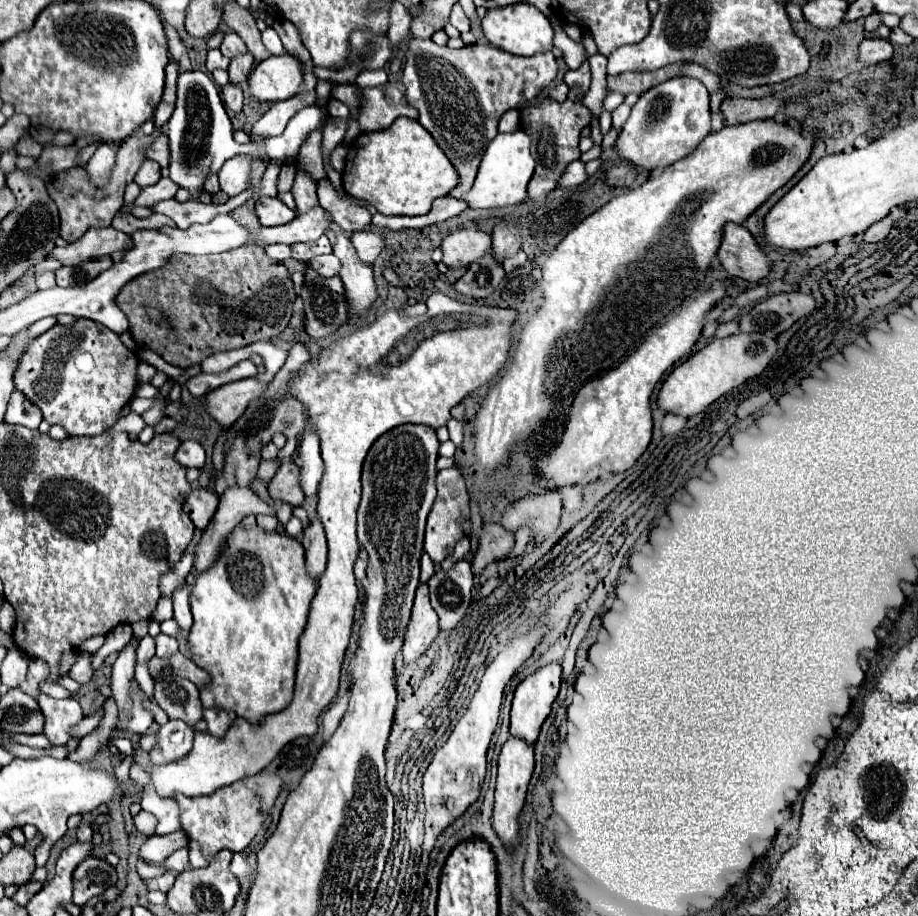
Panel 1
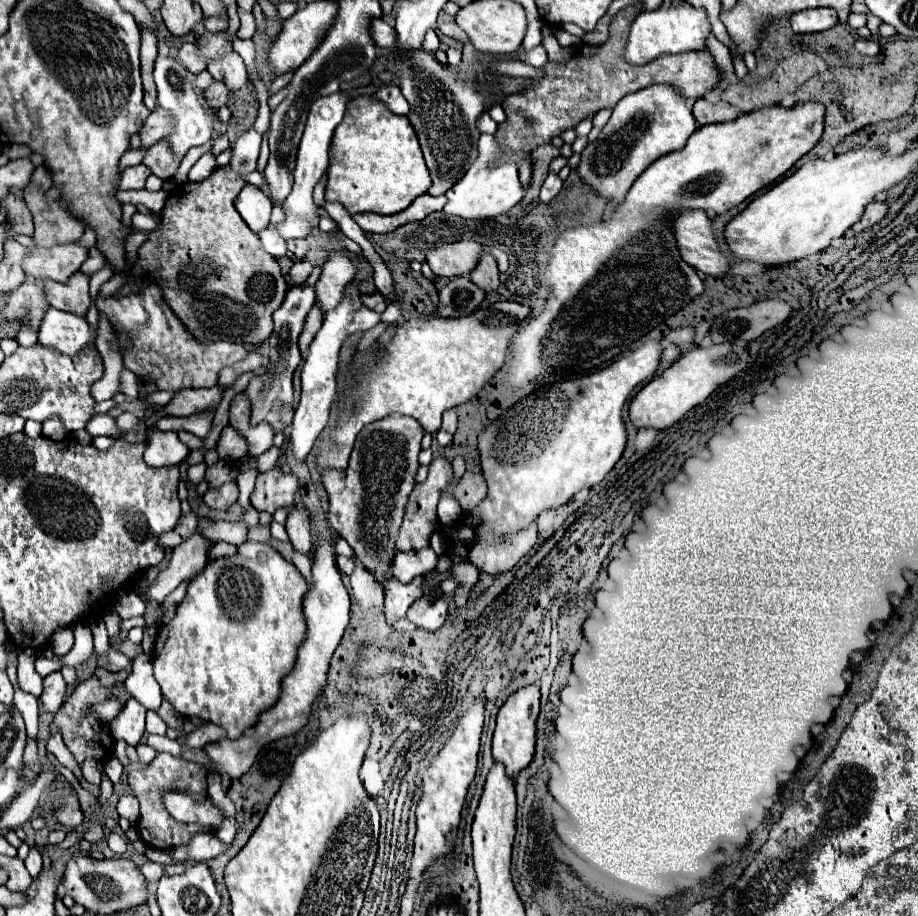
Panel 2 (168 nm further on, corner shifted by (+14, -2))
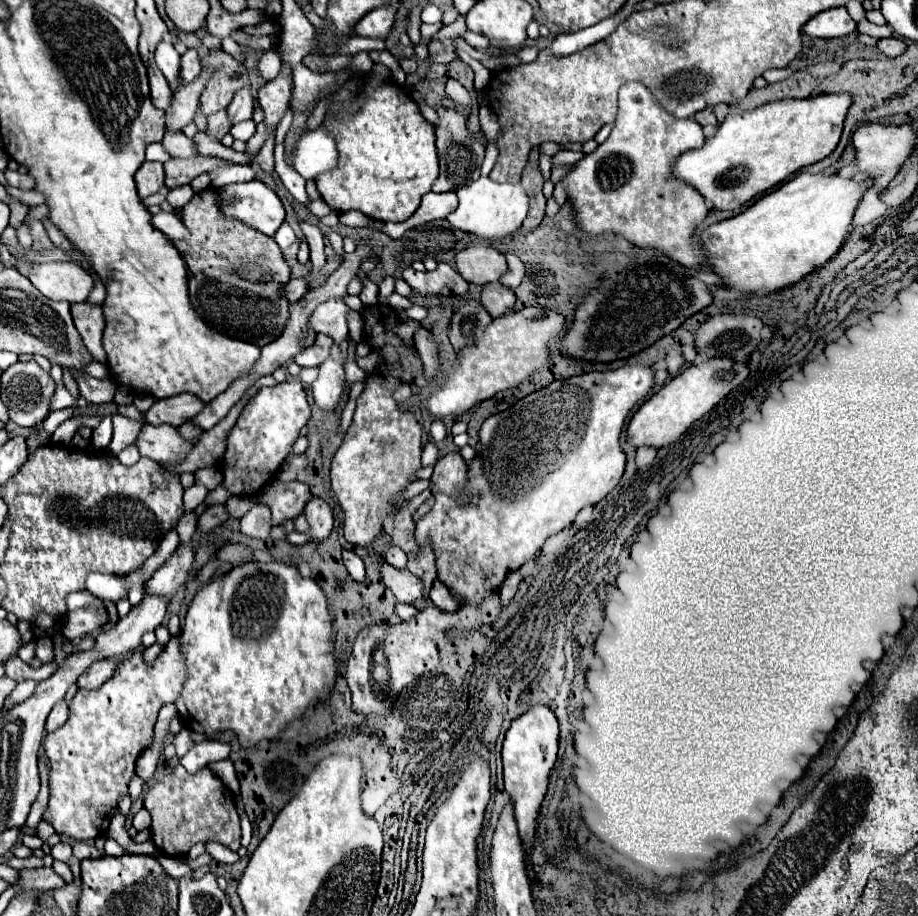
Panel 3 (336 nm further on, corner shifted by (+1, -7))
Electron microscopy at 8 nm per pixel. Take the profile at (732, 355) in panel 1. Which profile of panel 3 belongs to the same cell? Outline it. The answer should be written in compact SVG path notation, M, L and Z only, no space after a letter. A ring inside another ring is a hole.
M713 358L713 360L707 360L707 362L701 362L701 364L695 364L695 366L689 366L687 370L683 370L679 376L675 376L669 384L665 384L657 394L653 394L635 414L633 414L633 418L631 418L631 422L629 422L629 428L627 428L627 440L635 446L635 448L639 448L639 446L655 446L655 448L661 448L661 446L667 446L667 444L671 444L671 442L675 442L695 420L699 420L703 414L707 414L715 404L719 404L721 402L721 398L723 398L723 392L727 390L727 392L731 392L733 388L737 388L737 386L733 386L733 384L729 384L727 388L723 388L723 382L737 382L737 384L741 384L745 378L749 376L749 366L747 364L741 364L741 362L735 362L735 360L729 360L729 358Z

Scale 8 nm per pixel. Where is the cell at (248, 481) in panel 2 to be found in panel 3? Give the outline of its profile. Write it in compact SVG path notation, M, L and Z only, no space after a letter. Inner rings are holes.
M253 504L251 510L241 518L241 532L259 540L267 540L269 538L269 508L263 504Z

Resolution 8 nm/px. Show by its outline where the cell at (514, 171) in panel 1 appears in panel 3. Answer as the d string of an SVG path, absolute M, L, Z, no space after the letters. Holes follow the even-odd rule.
M479 178L457 190L459 206L447 216L447 220L465 232L473 232L481 238L503 238L513 234L527 216L529 196L521 184L499 184L491 178Z

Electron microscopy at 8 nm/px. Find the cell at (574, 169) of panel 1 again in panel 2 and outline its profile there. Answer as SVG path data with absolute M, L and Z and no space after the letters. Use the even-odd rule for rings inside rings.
M550 173L550 175L546 177L542 189L540 189L540 201L542 201L542 203L550 203L550 201L558 195L560 189L562 189L562 181L560 181L560 177L554 175L554 173Z

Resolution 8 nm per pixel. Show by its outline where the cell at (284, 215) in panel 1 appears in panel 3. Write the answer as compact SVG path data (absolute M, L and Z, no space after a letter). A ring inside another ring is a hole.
M259 180L229 184L219 192L225 200L231 200L223 210L225 216L233 216L267 236L273 236L285 220L285 208L279 196Z

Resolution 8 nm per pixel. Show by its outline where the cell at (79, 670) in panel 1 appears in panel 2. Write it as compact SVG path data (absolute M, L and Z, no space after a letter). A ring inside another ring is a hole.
M54 671L48 677L44 677L44 691L40 695L40 701L48 713L56 713L62 707L64 693L66 693L66 683L60 671Z

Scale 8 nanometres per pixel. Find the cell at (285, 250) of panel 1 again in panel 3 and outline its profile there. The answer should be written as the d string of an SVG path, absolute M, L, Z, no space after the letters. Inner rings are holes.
M283 222L281 228L277 230L277 234L275 234L273 238L275 238L275 242L279 244L279 248L285 250L285 248L289 248L289 246L295 242L295 232L291 230L291 226L289 226L287 222Z

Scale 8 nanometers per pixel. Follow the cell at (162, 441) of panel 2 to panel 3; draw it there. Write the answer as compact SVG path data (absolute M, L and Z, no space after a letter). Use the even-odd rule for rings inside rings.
M143 424L143 430L137 436L137 446L141 456L147 456L163 466L185 460L193 448L193 444L169 424Z

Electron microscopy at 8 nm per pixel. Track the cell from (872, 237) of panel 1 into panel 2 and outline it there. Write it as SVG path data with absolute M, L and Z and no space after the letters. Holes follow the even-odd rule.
M870 201L870 203L866 205L864 213L862 213L862 219L852 225L852 231L860 233L860 231L872 227L874 223L878 223L878 221L886 215L886 211L888 211L888 203L886 203L886 201Z

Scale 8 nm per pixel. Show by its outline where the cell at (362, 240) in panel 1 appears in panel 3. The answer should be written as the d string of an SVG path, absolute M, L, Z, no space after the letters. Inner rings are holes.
M343 296L329 298L327 302L315 308L309 322L317 334L327 334L339 344L347 338L347 314L349 312L351 308L343 302Z

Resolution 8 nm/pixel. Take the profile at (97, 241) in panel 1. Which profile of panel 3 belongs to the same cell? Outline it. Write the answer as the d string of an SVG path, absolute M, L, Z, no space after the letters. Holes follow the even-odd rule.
M43 262L31 266L29 280L51 300L83 302L93 288L93 276L79 262Z

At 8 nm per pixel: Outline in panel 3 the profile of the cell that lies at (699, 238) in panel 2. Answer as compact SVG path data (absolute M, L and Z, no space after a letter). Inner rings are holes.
M625 82L609 138L563 178L577 212L575 222L589 234L615 232L635 246L657 248L689 268L701 268L705 256L693 242L693 232L707 218L709 208L697 190L673 180L669 168L683 152L701 148L703 142L703 128L697 120L671 116L641 82Z

